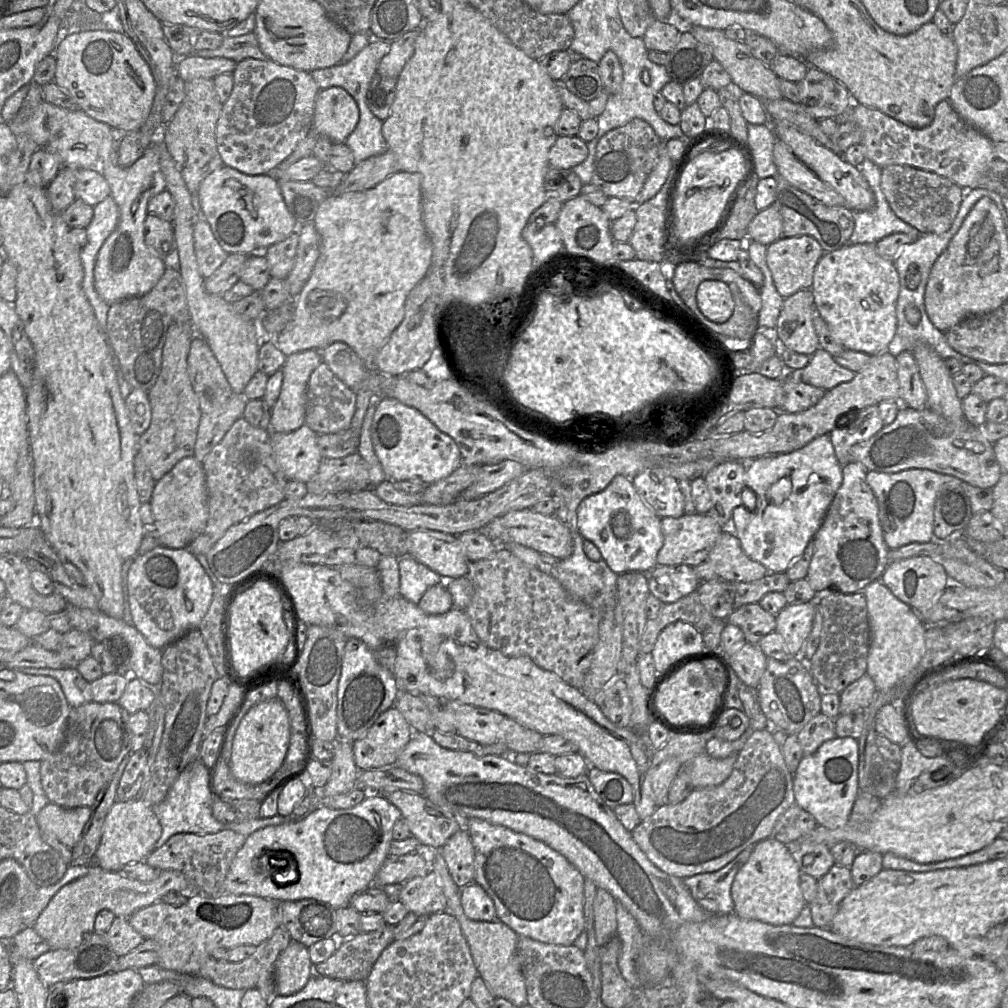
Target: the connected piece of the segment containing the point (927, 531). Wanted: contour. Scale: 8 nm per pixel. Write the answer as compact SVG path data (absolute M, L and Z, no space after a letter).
M907 469L897 473L868 471L866 480L872 489L879 507L879 520L883 537L889 549L897 549L910 543L927 543L934 539L934 507L937 494L944 484L961 486L970 499L974 513L990 511L993 506L992 489L972 486L951 475L928 469Z

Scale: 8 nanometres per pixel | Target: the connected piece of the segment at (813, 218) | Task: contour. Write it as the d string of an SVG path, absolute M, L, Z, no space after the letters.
M777 179L776 198L773 206L779 211L783 223L783 237L812 236L824 252L832 252L846 245L853 233L854 211L846 206L827 206L809 194L795 188L787 180Z

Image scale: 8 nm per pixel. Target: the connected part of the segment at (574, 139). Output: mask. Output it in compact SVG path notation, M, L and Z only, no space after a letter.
M558 136L549 150L549 166L572 169L588 155L587 143L577 136Z

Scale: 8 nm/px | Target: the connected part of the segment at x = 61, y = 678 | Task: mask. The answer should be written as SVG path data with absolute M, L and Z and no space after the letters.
M15 668L28 675L49 676L58 681L70 707L92 702L90 683L76 668Z

